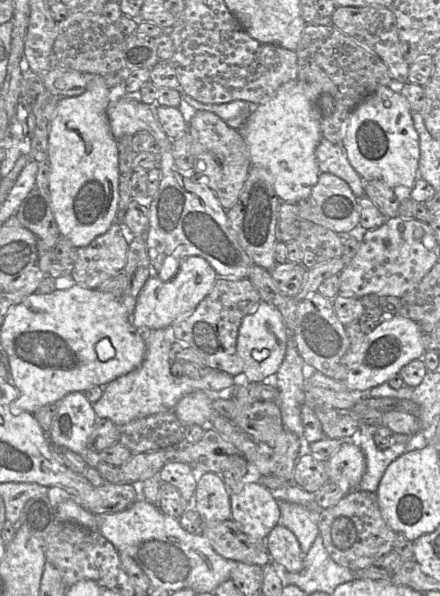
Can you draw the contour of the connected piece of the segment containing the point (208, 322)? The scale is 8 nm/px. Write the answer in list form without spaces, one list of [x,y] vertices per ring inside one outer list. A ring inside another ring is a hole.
[[[218,277],[213,289],[190,314],[172,325],[174,340],[186,342],[203,360],[204,366],[224,371],[231,376],[243,372],[236,344],[243,318],[253,312],[261,296],[248,278],[228,280]]]

